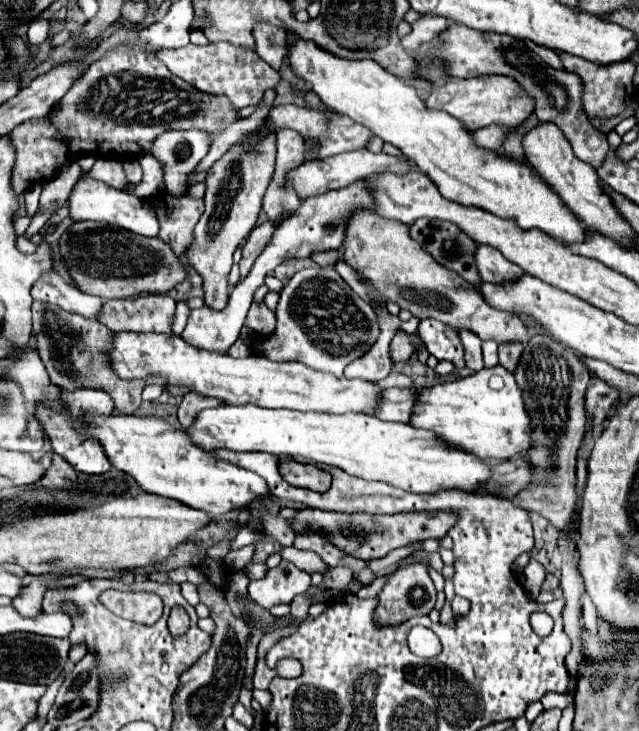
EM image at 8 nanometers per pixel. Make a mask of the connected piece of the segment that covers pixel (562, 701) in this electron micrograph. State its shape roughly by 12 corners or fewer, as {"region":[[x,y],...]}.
{"region":[[549,693],[541,699],[545,709],[573,703],[571,695]]}

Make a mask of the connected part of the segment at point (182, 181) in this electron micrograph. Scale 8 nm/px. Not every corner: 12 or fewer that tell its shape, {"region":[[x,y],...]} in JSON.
{"region":[[201,129],[165,131],[149,153],[163,165],[167,193],[187,177],[207,151]]}

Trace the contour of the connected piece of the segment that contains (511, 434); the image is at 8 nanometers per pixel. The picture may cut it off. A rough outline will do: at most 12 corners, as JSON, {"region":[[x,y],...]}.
{"region":[[501,365],[423,389],[411,425],[479,459],[531,447]]}

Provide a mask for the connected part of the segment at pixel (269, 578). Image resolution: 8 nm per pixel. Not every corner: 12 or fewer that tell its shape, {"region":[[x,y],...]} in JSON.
{"region":[[289,561],[249,581],[249,597],[263,609],[291,603],[311,577]]}

